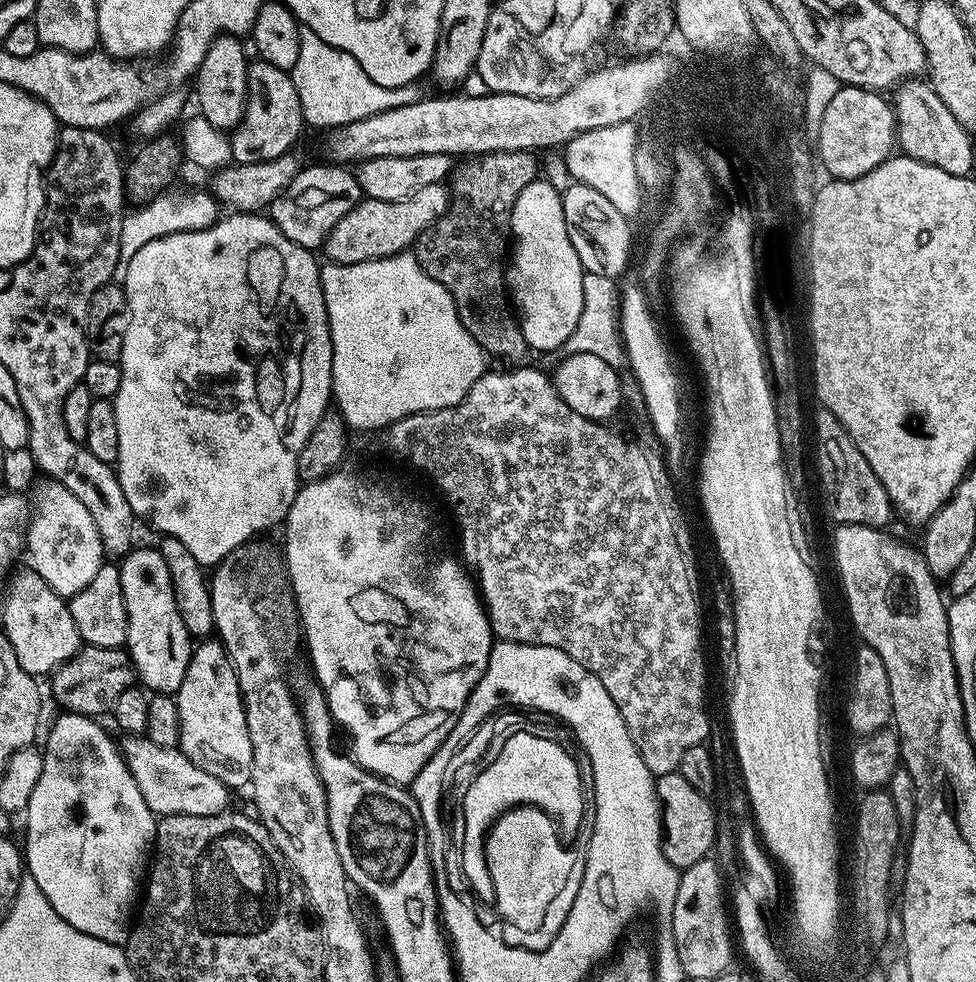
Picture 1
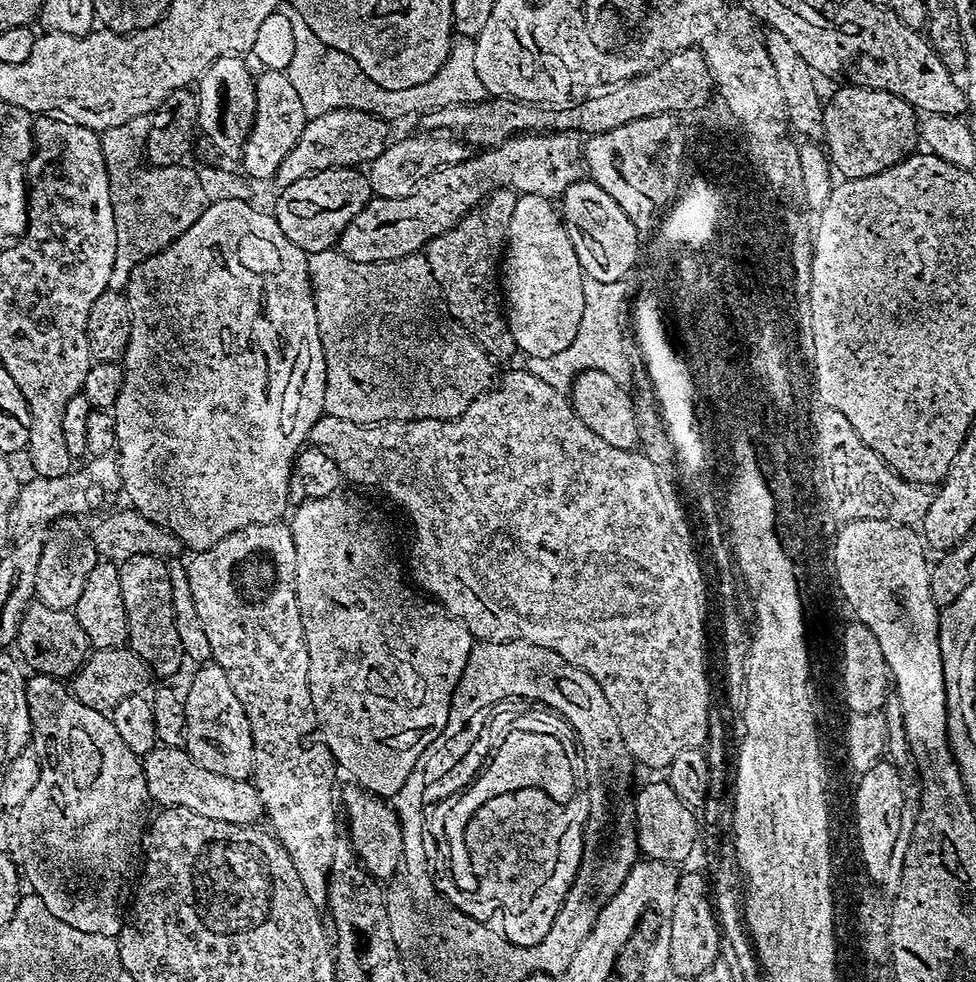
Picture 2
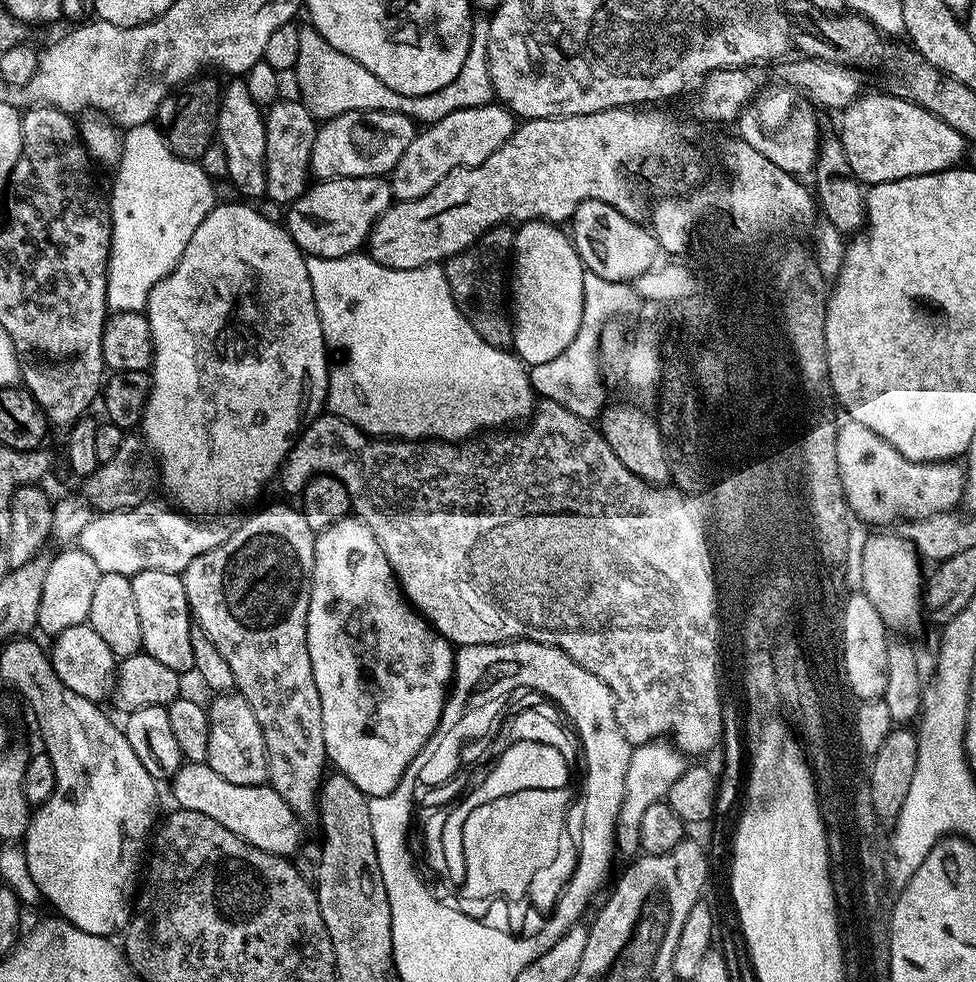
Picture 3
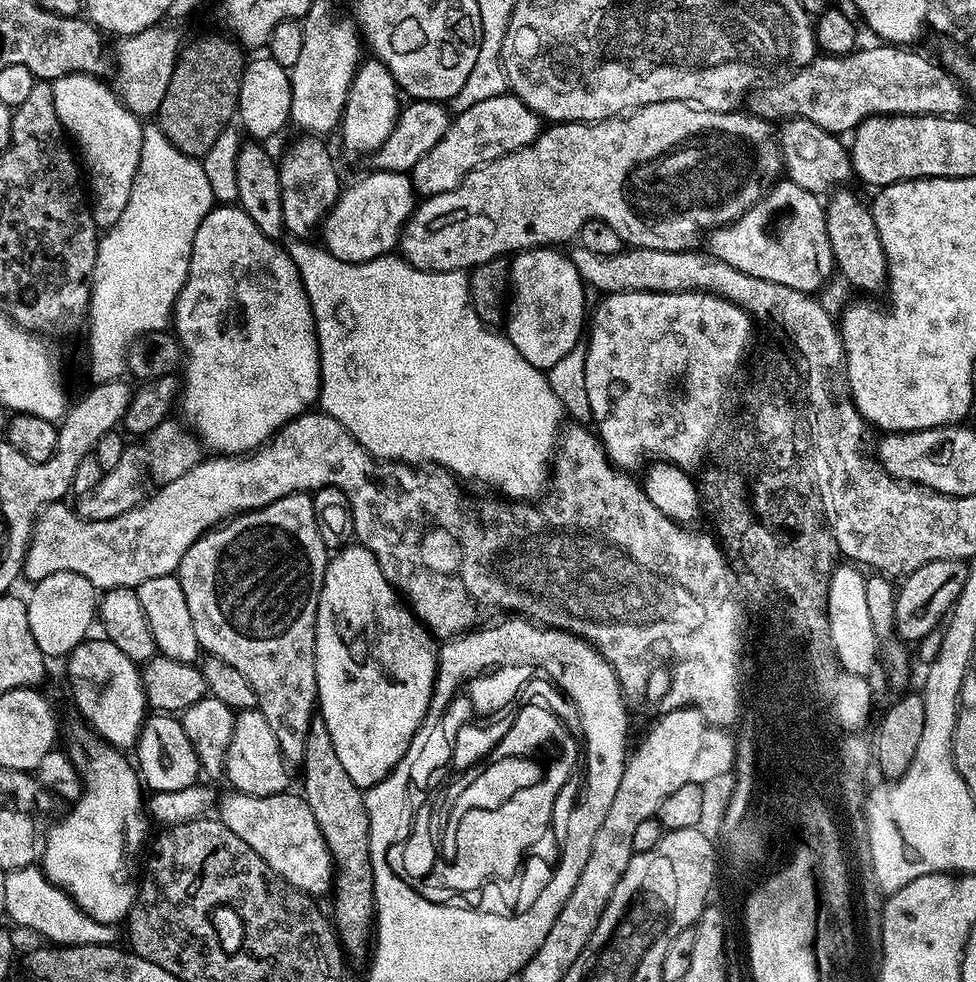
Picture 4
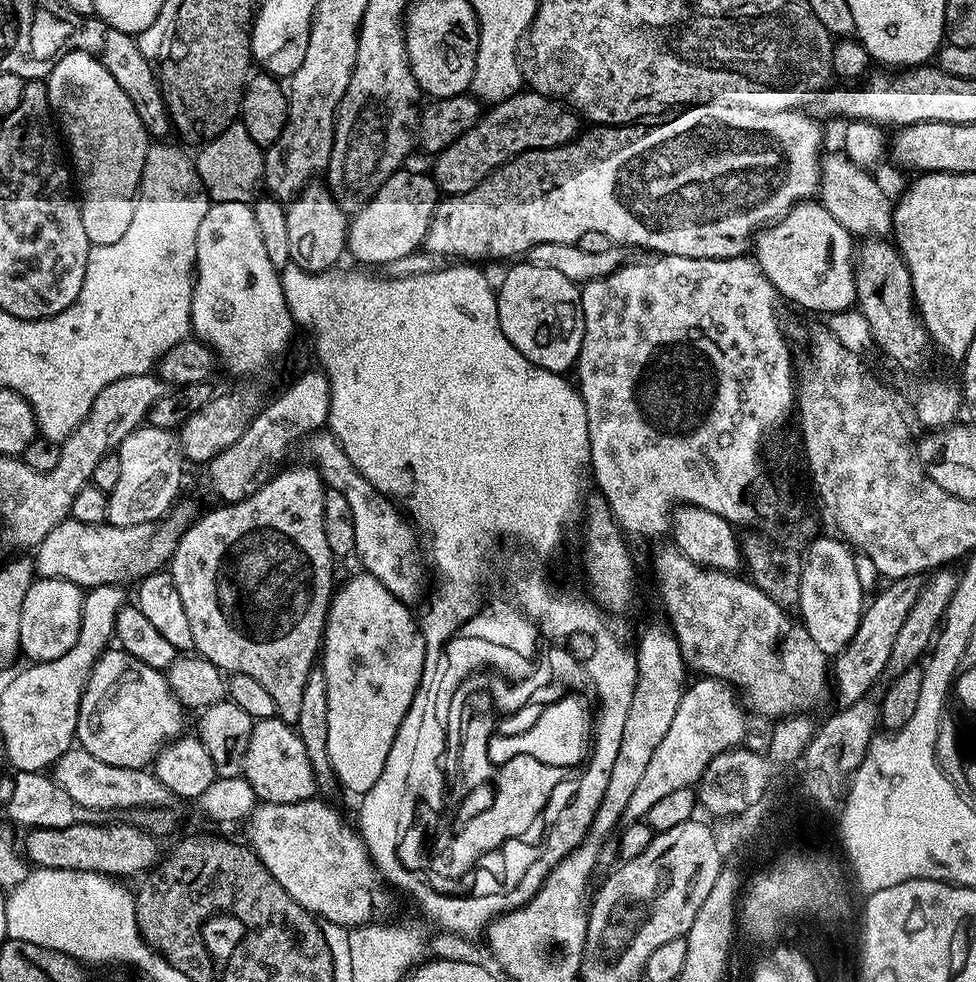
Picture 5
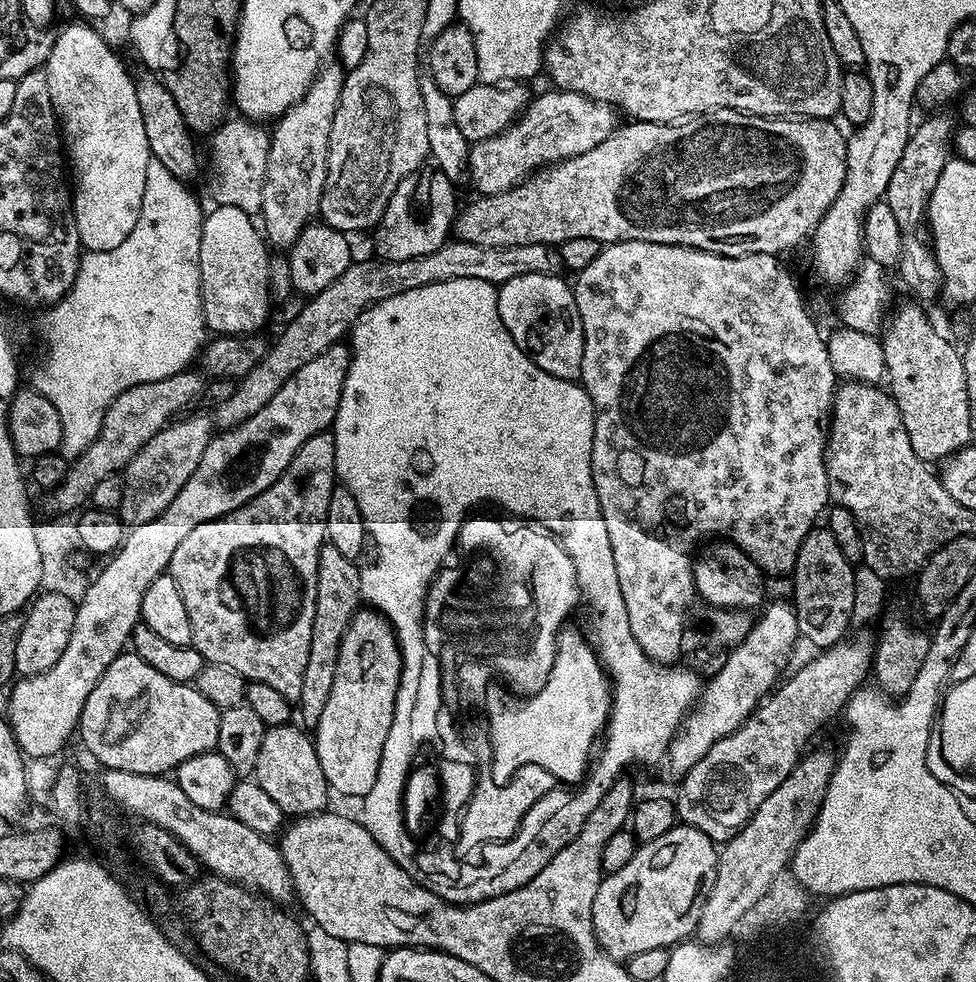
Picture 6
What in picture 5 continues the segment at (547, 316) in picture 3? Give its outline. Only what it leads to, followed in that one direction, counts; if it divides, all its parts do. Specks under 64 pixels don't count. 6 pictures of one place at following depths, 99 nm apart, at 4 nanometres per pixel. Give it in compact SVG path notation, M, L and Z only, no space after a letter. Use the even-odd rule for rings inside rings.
M516 262L498 284L496 305L502 334L527 360L551 372L567 373L580 358L584 319L580 288L558 270Z

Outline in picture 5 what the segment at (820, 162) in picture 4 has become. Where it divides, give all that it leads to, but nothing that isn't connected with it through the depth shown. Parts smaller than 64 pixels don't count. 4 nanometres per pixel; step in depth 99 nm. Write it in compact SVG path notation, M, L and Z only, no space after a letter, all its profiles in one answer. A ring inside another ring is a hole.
M829 151L822 164L822 183L818 193L819 203L843 228L856 238L884 238L892 230L893 201L888 201L884 188L865 169L859 168L843 151Z

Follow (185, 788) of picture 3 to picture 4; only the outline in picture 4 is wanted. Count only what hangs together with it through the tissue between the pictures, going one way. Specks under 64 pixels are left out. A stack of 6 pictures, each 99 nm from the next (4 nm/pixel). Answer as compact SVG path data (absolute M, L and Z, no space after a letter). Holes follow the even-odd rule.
M235 790L229 796L221 795L218 800L218 819L222 821L270 870L277 872L290 886L306 892L313 898L320 898L324 891L334 884L332 855L318 830L318 822L303 795L289 790L269 796L251 796Z

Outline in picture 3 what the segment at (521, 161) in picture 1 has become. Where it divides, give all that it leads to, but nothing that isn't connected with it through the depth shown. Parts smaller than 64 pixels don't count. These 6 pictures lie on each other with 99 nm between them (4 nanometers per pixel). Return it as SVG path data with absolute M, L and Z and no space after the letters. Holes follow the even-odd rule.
M508 226L490 228L476 243L442 264L458 310L462 310L470 326L474 326L474 330L478 330L480 337L490 342L490 346L505 350L513 347L512 318L506 303L506 265L512 254L513 235L513 229Z

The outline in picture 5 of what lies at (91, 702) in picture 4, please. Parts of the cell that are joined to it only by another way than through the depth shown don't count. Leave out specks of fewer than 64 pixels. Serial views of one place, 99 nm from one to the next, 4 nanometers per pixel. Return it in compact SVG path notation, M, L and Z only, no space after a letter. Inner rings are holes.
M109 647L94 662L94 670L84 687L76 740L98 762L123 768L148 768L165 744L172 743L185 731L185 709L170 690L168 677L159 668L138 662L119 647Z

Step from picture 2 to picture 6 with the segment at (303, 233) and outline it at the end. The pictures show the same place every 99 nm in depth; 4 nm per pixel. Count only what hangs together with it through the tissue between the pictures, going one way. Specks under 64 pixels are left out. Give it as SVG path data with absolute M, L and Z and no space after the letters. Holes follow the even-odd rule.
M438 170L410 173L390 194L390 202L374 229L375 255L381 260L405 260L418 258L418 254L431 254L450 239L454 221L458 215L454 181Z

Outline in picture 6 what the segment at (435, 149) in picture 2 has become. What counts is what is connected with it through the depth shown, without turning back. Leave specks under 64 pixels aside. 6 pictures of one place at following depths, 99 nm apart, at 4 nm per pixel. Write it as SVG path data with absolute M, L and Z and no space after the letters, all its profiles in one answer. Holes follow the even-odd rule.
M551 91L542 93L537 100L536 97L531 99L519 118L506 130L502 130L502 134L475 141L469 147L466 176L476 183L480 196L502 194L553 164L560 164L563 160L569 160L578 154L586 154L586 150L594 150L598 142L606 142L606 138L610 138L612 132L616 131L618 113L611 104L603 104L577 92Z

